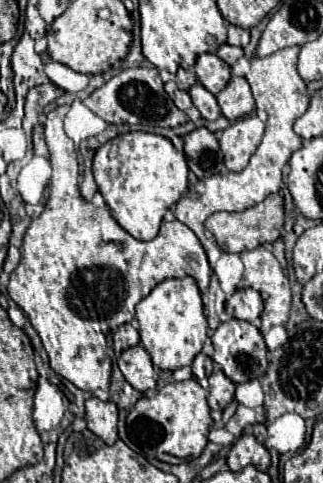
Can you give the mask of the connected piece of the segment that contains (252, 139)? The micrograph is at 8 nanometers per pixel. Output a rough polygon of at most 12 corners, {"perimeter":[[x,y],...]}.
{"perimeter":[[238,118],[218,142],[226,168],[244,170],[258,148],[264,122]]}

